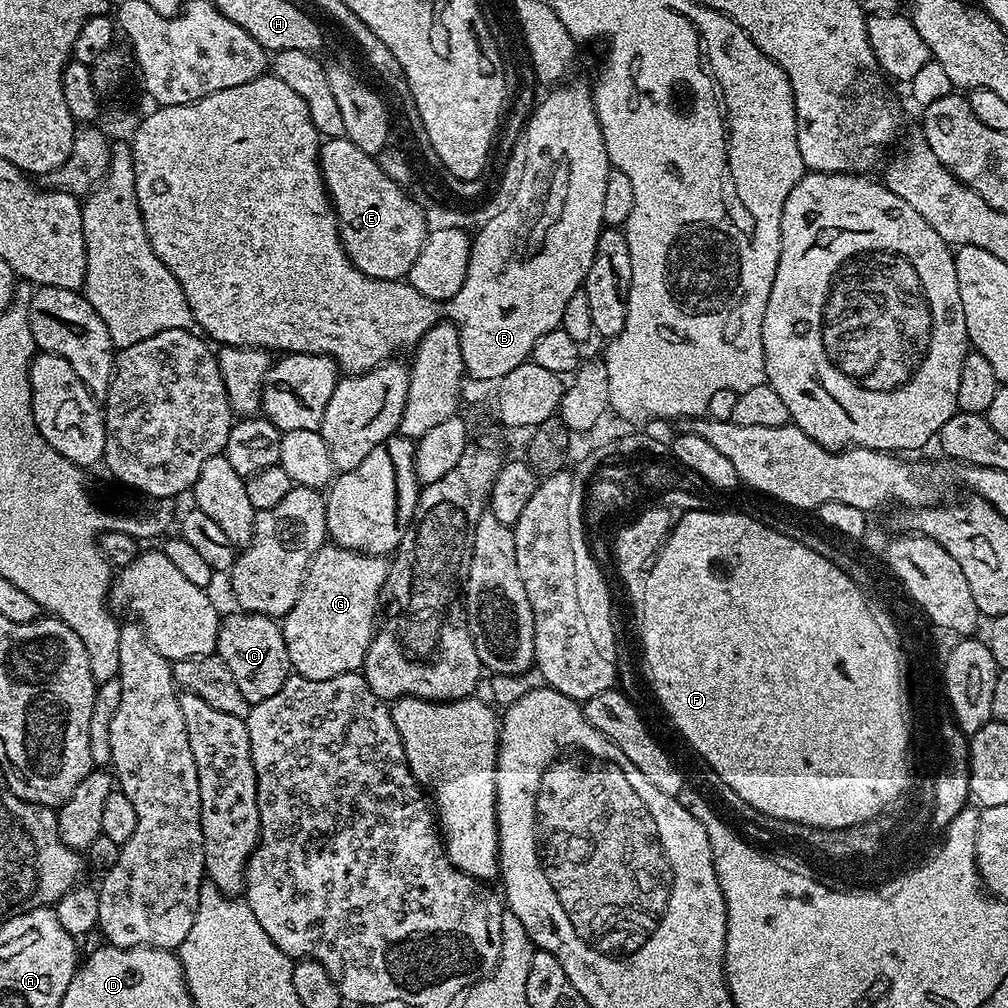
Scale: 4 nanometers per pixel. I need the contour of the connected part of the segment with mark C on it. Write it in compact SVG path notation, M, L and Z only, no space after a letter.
M235 610L220 621L215 655L226 662L238 690L242 690L248 705L257 704L266 698L274 698L278 690L293 675L290 654L286 650L283 627L273 617Z

